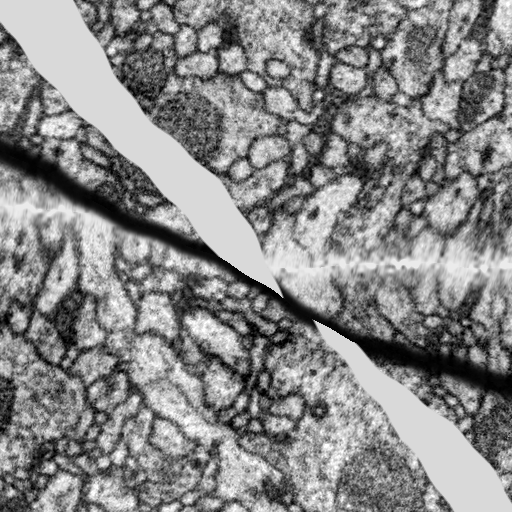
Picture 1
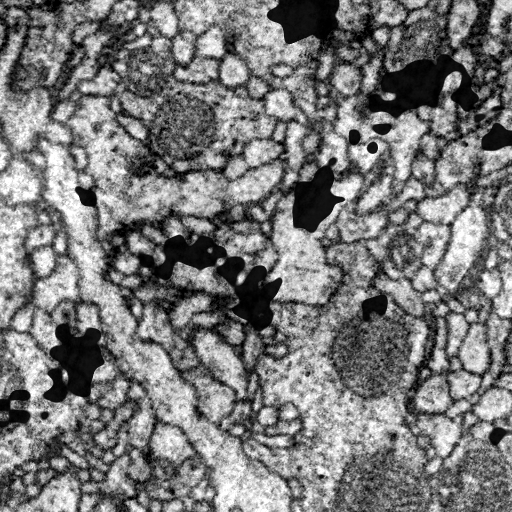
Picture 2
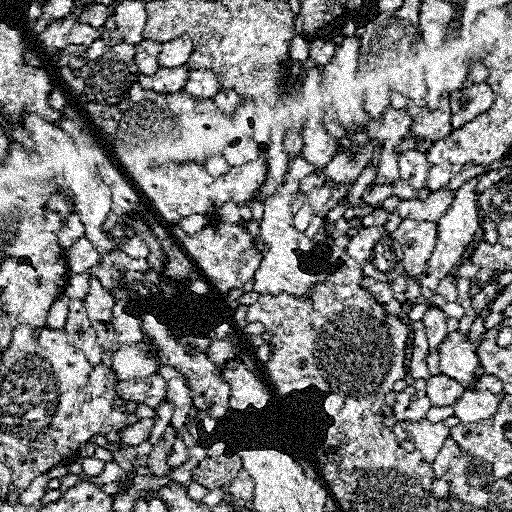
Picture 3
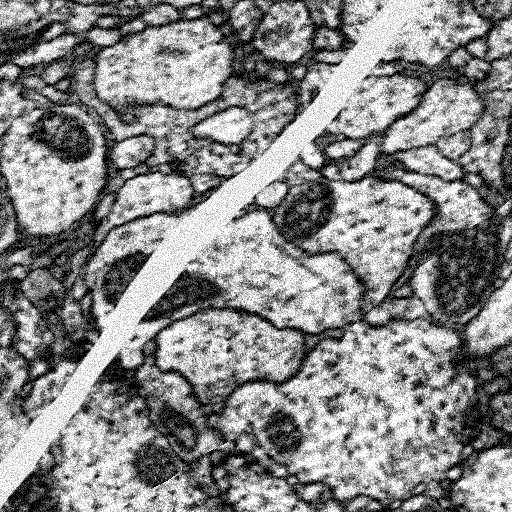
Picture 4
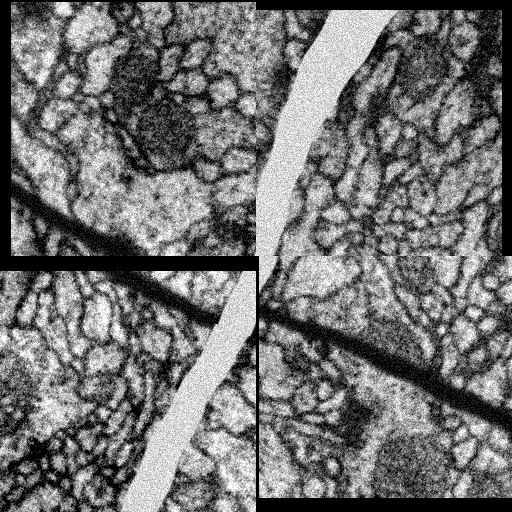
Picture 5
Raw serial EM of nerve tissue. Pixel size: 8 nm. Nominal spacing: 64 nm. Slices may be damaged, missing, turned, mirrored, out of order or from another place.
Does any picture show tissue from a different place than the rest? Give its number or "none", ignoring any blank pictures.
4

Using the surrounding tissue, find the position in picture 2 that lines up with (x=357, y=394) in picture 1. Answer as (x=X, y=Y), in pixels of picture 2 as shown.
(x=350, y=405)

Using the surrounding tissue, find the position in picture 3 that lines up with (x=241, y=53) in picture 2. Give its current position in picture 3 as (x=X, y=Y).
(x=208, y=57)

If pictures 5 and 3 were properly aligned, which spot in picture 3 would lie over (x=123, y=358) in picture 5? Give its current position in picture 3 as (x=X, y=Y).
(x=158, y=359)

